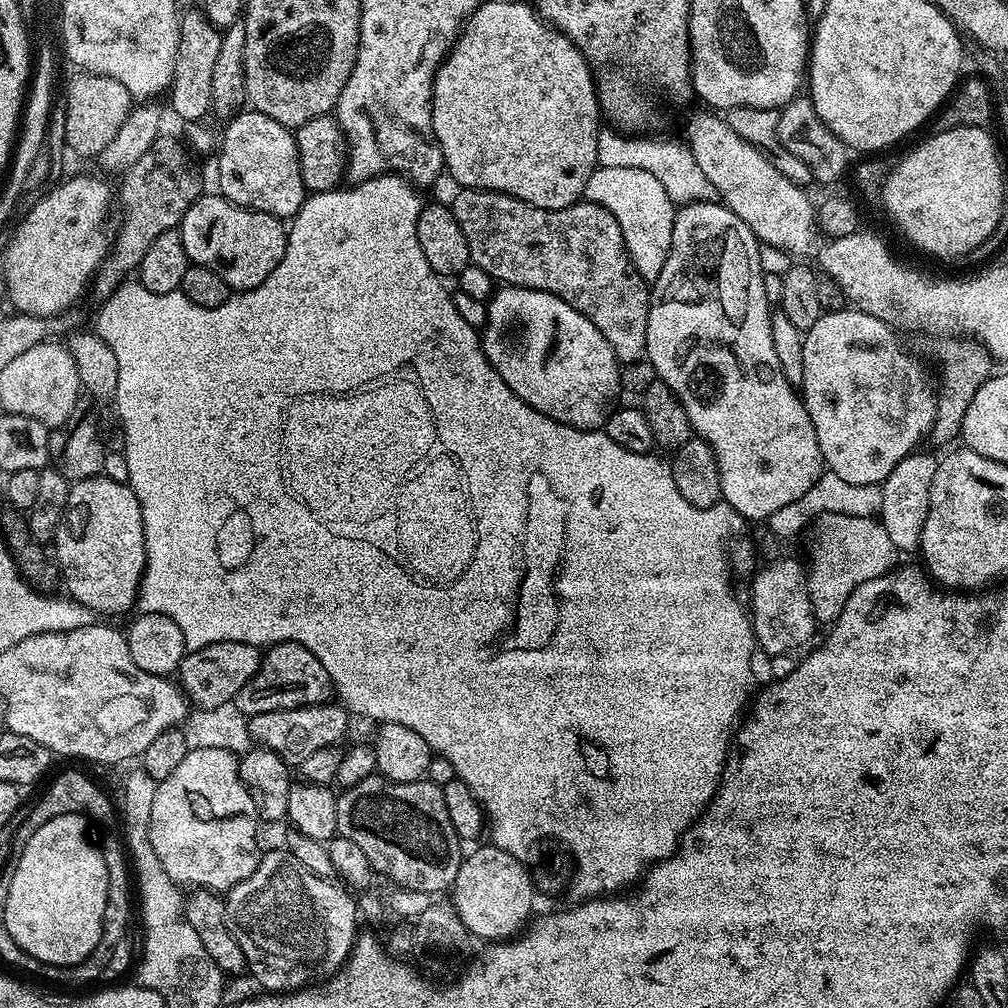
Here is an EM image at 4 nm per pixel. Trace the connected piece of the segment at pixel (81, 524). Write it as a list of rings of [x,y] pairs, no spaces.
[[[101,474],[98,476],[91,476],[88,480],[77,480],[71,485],[68,494],[68,505],[64,511],[64,518],[60,521],[58,530],[56,531],[56,538],[54,541],[54,547],[56,547],[56,560],[58,565],[58,572],[64,575],[64,584],[67,595],[73,600],[77,600],[81,606],[88,608],[93,614],[102,615],[104,618],[112,618],[108,616],[120,616],[123,612],[128,612],[131,608],[135,609],[138,604],[138,597],[140,595],[140,579],[144,576],[144,562],[146,552],[146,542],[144,541],[144,527],[142,526],[142,510],[140,509],[140,503],[138,498],[134,494],[134,490],[128,487],[127,483],[121,482],[120,484],[116,480],[111,480],[108,474]]]

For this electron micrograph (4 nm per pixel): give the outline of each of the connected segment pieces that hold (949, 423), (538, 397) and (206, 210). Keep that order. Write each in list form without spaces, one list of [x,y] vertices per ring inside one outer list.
[[[948,338],[940,348],[940,360],[944,363],[944,377],[940,380],[940,392],[934,396],[934,419],[932,421],[931,439],[944,444],[947,440],[956,440],[960,435],[962,418],[966,414],[966,406],[970,406],[974,394],[978,394],[978,386],[987,382],[994,372],[992,355],[971,338]]]
[[[497,287],[487,305],[484,353],[506,386],[522,402],[563,424],[589,430],[607,425],[620,392],[622,365],[598,326],[574,305],[533,288]]]
[[[219,194],[197,196],[180,219],[178,231],[189,261],[214,270],[232,290],[256,288],[266,282],[274,266],[282,262],[288,241],[286,224],[281,217],[243,208]]]

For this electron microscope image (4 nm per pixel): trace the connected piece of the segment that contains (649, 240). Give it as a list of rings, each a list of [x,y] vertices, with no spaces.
[[[597,166],[586,182],[583,199],[590,204],[600,204],[610,210],[614,218],[618,218],[633,268],[646,282],[656,281],[672,245],[672,231],[678,211],[677,205],[667,196],[665,187],[644,169]]]

